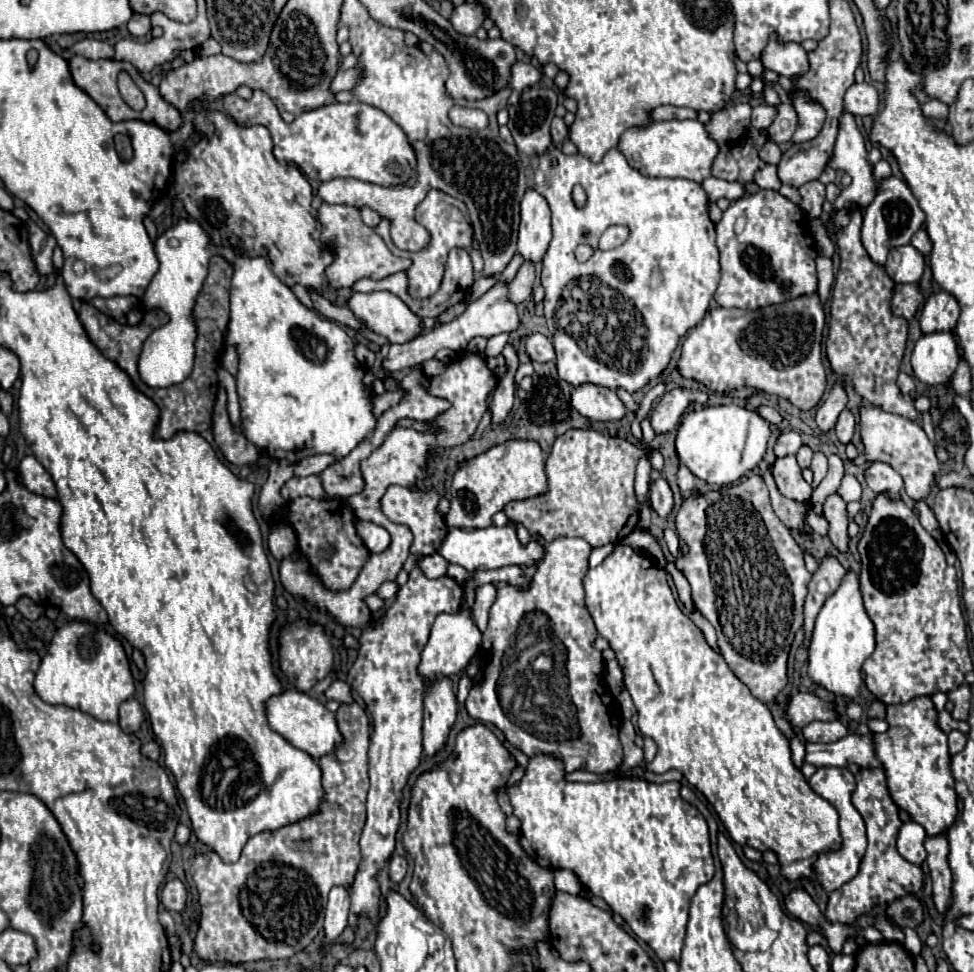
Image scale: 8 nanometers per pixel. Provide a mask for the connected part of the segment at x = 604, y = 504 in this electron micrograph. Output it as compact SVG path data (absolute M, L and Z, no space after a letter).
M594 429L566 431L554 441L554 447L546 459L546 477L548 477L546 493L528 497L522 501L510 501L504 505L504 513L508 519L520 521L532 537L536 535L544 539L550 537L550 541L558 537L582 537L592 547L602 547L606 543L618 543L628 533L632 533L638 523L640 501L634 491L634 475L636 475L636 465L640 457L650 457L650 451L626 439L602 435Z

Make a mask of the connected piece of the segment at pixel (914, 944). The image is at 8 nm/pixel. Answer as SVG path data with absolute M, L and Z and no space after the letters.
M910 927L899 928L902 929L903 933L907 937L906 942L904 942L905 948L915 956L920 955L922 945L916 931Z

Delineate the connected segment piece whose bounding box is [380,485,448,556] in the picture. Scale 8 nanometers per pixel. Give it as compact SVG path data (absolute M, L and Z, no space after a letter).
M390 485L388 491L384 493L384 497L380 499L382 513L392 523L406 525L412 531L414 541L412 541L412 547L410 547L411 554L427 556L437 552L442 541L444 541L444 537L446 537L446 533L448 533L448 525L444 521L444 515L438 513L438 503L440 503L442 495L436 489L416 489L412 499L404 499L404 489L400 493L396 493L394 487L396 485Z

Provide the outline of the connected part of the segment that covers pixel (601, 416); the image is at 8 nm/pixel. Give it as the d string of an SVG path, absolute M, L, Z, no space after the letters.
M582 383L570 393L574 409L592 421L616 421L626 415L626 407L612 389Z

